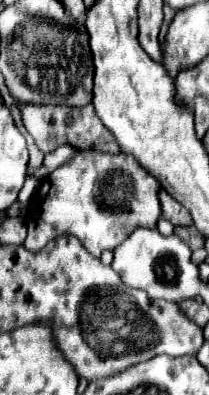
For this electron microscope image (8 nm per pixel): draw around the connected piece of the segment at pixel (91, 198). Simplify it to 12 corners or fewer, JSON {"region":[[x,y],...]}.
{"region":[[80,152],[24,214],[38,252],[72,234],[98,258],[156,228],[160,182],[130,154]]}

